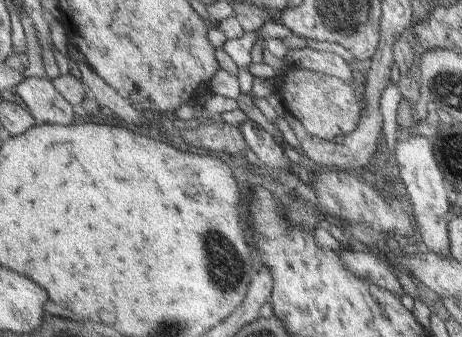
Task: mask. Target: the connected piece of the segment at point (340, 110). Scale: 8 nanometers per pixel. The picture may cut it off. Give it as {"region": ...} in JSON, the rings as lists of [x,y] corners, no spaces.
{"region":[[[296,64],[289,65],[289,68],[294,76],[280,78],[280,92],[284,94],[284,106],[296,120],[302,122],[306,132],[330,141],[350,134],[360,117],[359,98],[354,96],[353,86],[318,70],[301,70]]]}

